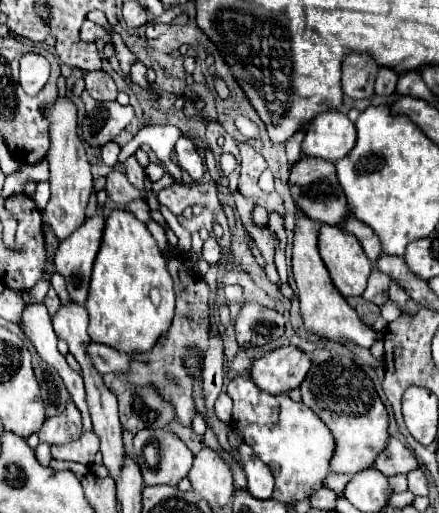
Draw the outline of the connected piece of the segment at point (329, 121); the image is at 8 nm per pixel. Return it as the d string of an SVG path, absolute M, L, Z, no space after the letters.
M324 111L318 113L302 141L302 153L326 161L338 161L356 143L356 127L346 113Z

